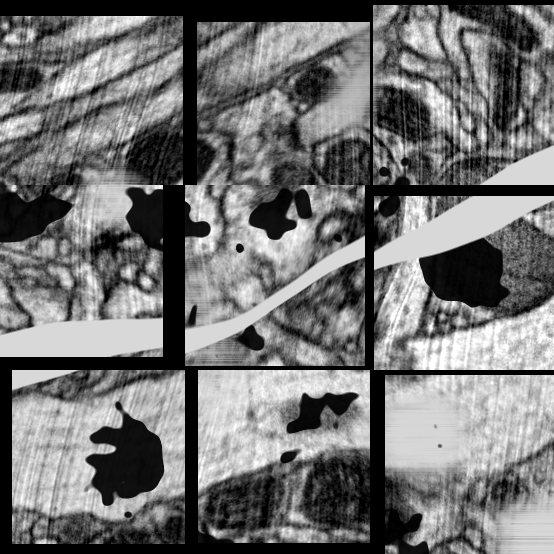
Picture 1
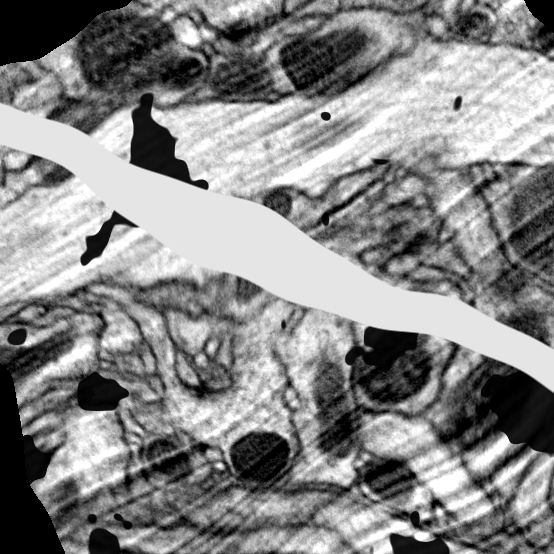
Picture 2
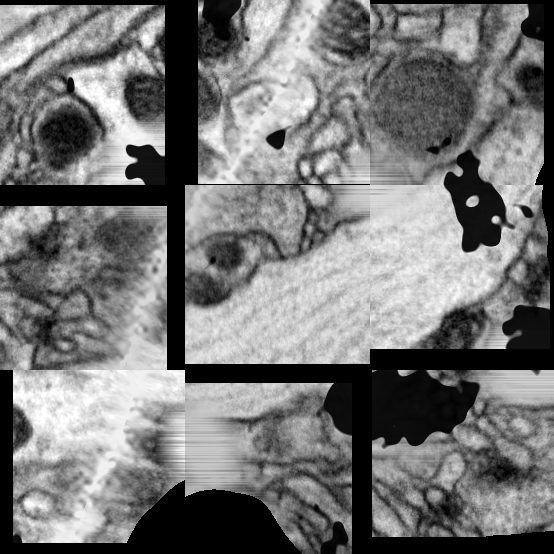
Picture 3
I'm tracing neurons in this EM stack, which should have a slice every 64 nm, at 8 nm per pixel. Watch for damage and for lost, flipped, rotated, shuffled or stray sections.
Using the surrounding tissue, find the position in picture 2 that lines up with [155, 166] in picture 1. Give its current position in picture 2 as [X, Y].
[256, 454]

